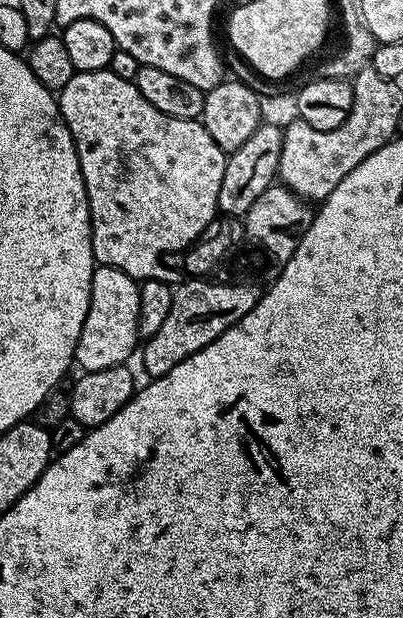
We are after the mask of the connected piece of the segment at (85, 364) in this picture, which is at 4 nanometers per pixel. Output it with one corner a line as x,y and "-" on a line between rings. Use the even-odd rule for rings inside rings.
105,264
93,267
90,282
90,306
86,310
86,322
82,322
82,334
76,347
77,365
81,364
84,372
106,370
110,366
127,365
128,359
138,348
138,306
140,305
140,284
127,276
122,270

